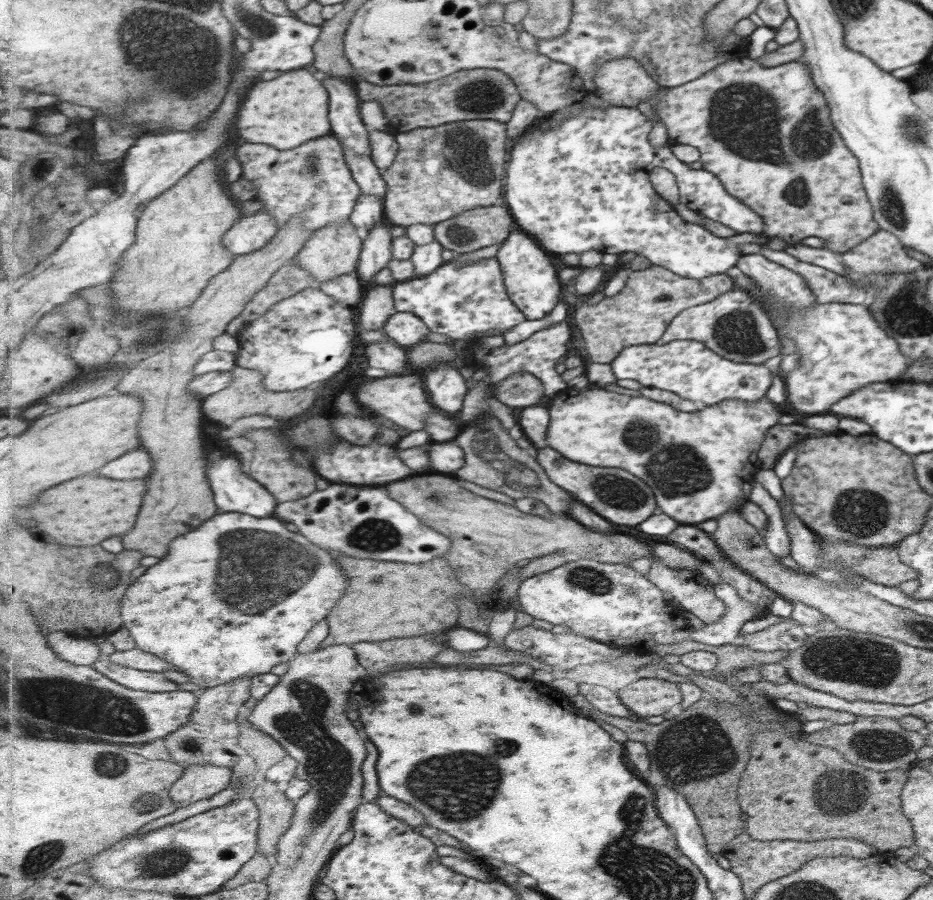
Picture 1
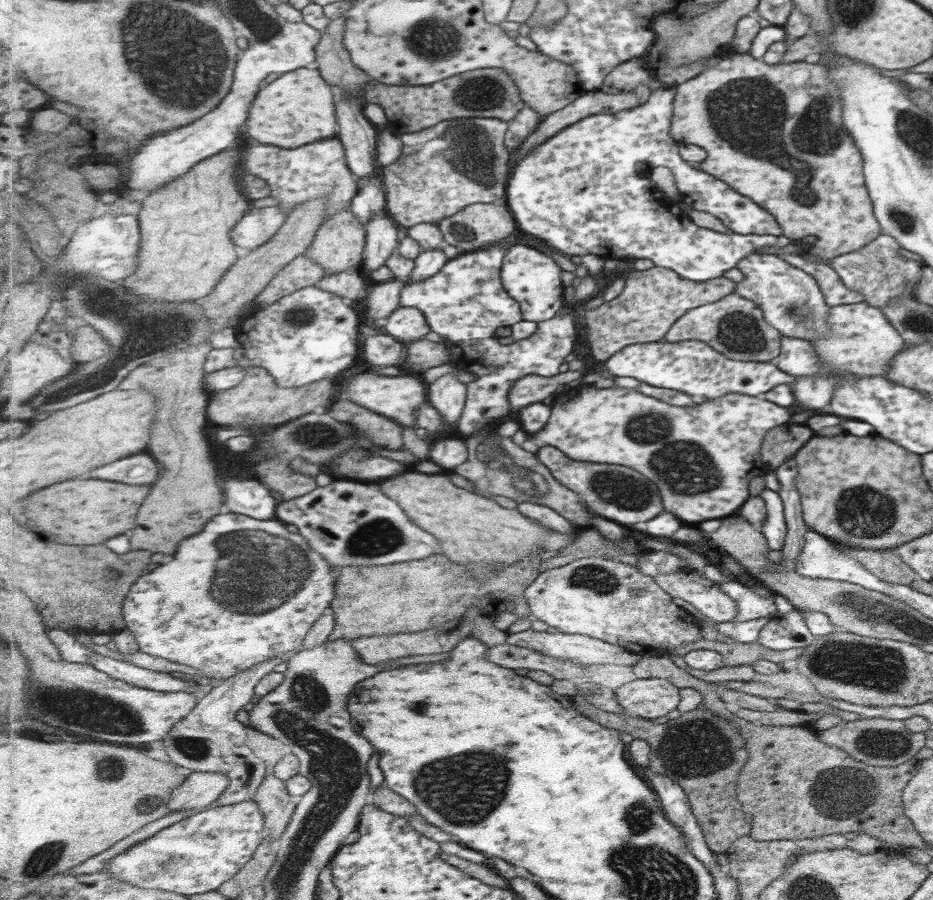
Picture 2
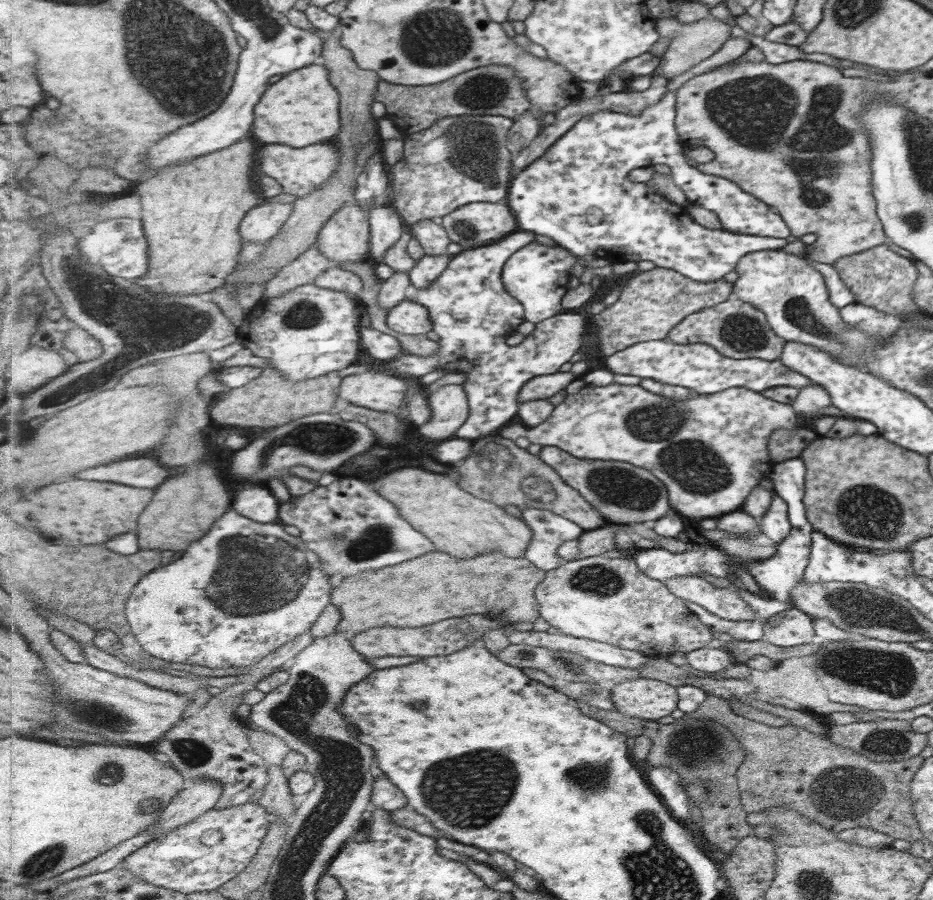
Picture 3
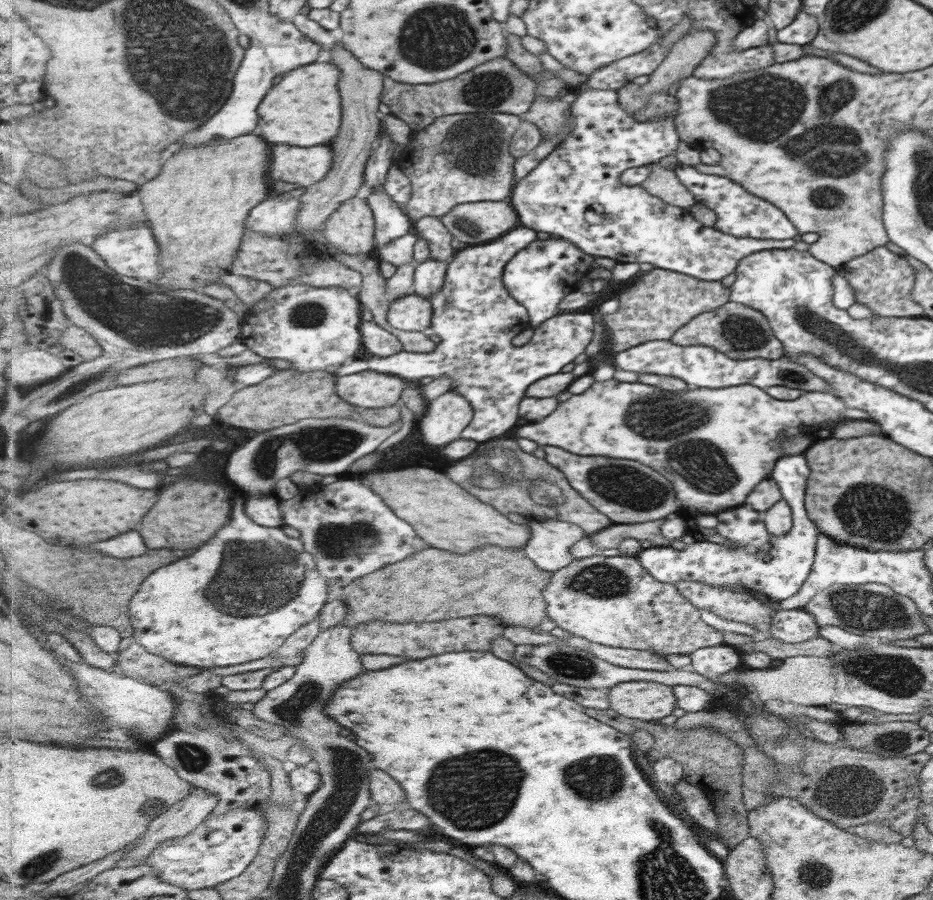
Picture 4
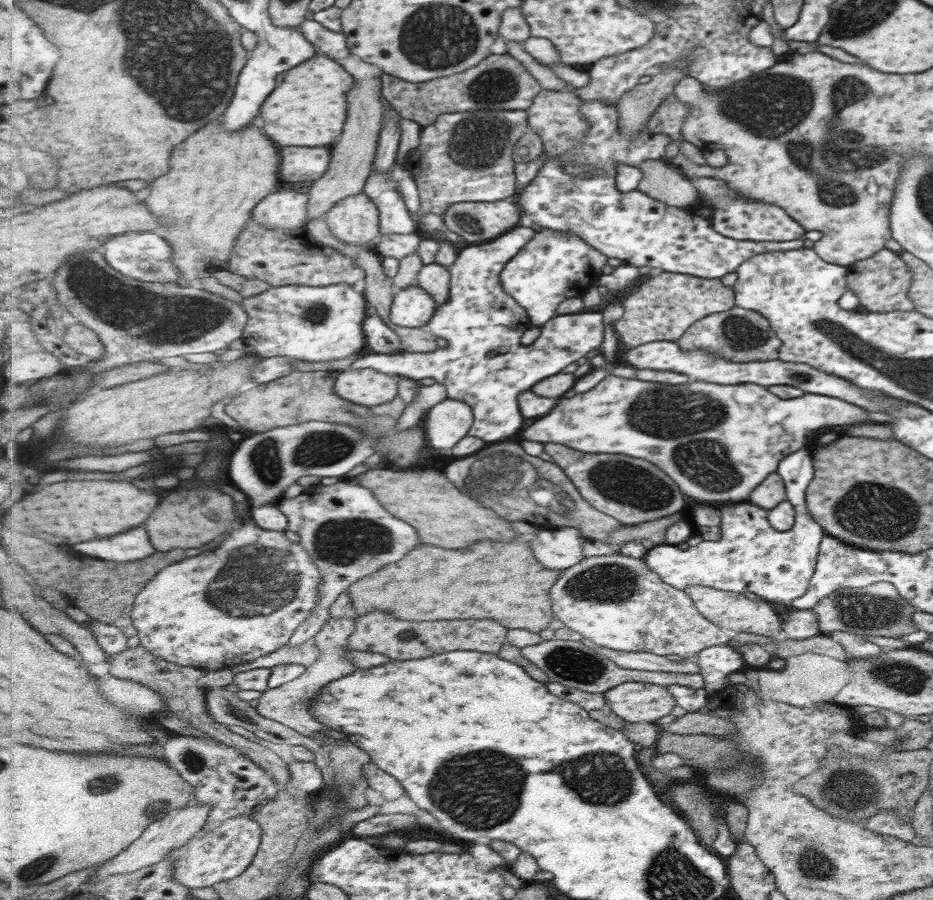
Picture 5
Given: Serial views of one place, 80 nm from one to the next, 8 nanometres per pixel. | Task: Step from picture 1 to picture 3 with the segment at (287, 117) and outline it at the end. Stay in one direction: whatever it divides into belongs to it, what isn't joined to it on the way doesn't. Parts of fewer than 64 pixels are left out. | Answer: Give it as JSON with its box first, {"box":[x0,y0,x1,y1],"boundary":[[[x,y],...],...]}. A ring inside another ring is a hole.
{"box":[253,64,341,146],"boundary":[[[313,64],[303,70],[295,70],[265,92],[263,100],[255,110],[257,120],[253,134],[265,144],[287,144],[287,146],[311,146],[331,140],[341,130],[339,102],[341,102],[339,92],[331,84],[329,70],[325,66]]]}

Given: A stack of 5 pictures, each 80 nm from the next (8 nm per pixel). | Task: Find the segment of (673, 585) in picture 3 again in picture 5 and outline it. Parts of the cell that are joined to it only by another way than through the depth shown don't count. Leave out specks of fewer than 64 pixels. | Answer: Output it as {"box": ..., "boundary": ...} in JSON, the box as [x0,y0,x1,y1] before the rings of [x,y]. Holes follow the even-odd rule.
{"box":[683,586,780,638],"boundary":[[[687,586],[683,591],[693,602],[695,609],[708,622],[713,623],[730,635],[745,632],[772,638],[780,636],[779,616],[773,611],[770,603],[753,601],[743,594],[737,594],[736,592],[708,589],[703,586]]]}

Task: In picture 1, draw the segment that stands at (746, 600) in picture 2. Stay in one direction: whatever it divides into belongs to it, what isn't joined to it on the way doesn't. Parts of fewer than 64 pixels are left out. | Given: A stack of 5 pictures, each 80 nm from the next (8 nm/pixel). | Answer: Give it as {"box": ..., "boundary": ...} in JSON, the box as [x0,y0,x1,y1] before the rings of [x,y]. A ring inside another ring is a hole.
{"box":[690,582,756,646],"boundary":[[[718,582],[712,588],[713,597],[725,604],[725,612],[717,623],[704,624],[705,627],[700,630],[691,629],[690,639],[711,646],[732,644],[741,626],[756,616],[756,606],[744,601],[730,584]]]}

